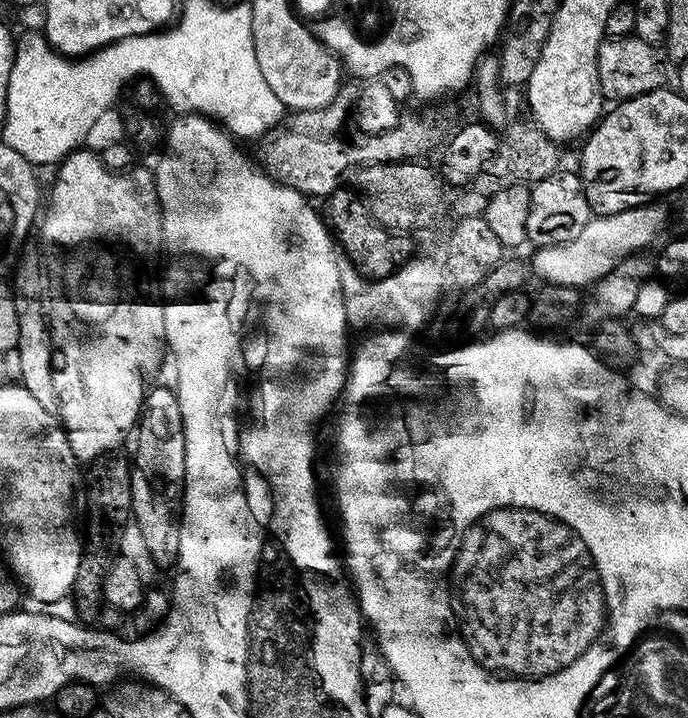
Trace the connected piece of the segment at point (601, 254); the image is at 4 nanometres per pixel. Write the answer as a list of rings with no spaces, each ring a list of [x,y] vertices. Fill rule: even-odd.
[[[649,202],[642,208],[622,210],[618,214],[596,216],[570,242],[562,242],[558,246],[537,247],[536,253],[530,256],[530,268],[533,273],[541,276],[541,281],[570,286],[571,288],[587,289],[595,285],[614,266],[618,266],[627,256],[635,256],[645,251],[644,247],[655,238],[664,224],[664,208],[660,202]]]

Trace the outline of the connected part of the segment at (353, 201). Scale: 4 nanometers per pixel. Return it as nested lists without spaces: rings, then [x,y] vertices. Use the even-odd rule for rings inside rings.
[[[341,186],[330,193],[323,201],[323,215],[334,237],[351,264],[361,277],[369,281],[380,280],[395,272],[401,264],[413,255],[411,239],[401,238],[383,228],[369,212],[369,206],[351,187]],[[328,215],[328,216],[327,216]],[[344,247],[344,248],[343,248]]]

